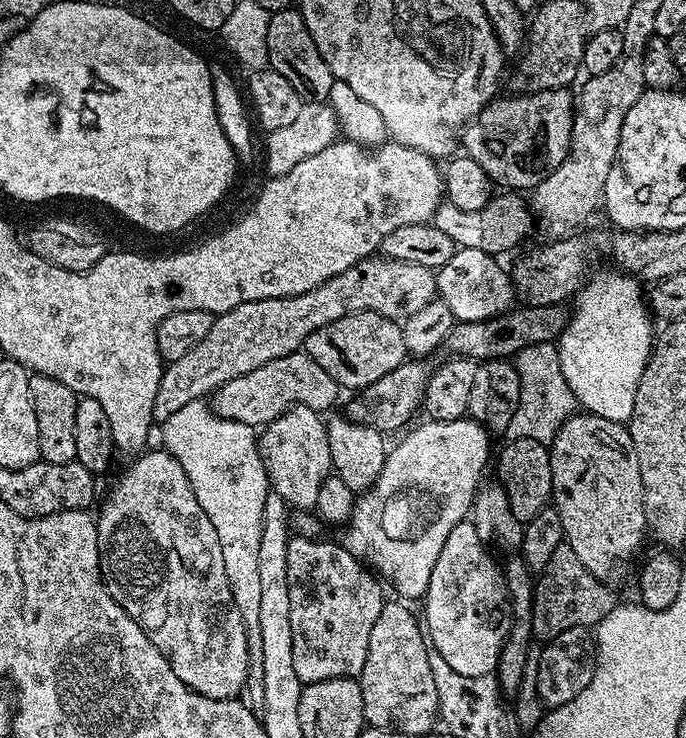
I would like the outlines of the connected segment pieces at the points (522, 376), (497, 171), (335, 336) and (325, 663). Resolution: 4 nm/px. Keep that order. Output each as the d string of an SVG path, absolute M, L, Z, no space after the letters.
M554 342L538 343L524 348L514 358L519 372L519 402L504 433L507 441L530 438L539 444L549 445L558 429L577 411L578 405L562 374L557 350L558 346Z
M567 87L562 88L547 88L541 92L533 92L531 94L512 94L509 100L500 100L501 98L493 98L489 104L483 108L476 115L475 120L469 124L464 125L462 129L462 152L463 155L474 158L474 162L478 162L478 166L482 166L486 170L486 174L491 178L493 185L499 186L500 184L504 190L520 190L516 188L525 188L531 190L548 175L553 172L558 166L562 166L562 162L568 157L568 149L572 147L572 118L574 115L574 96L573 93L568 93Z
M355 312L314 330L305 338L303 351L344 390L359 390L370 386L370 382L378 382L378 378L390 374L408 356L403 327L373 312Z
M296 535L289 539L286 550L286 586L290 586L290 642L294 674L298 674L301 685L339 676L359 677L362 666L366 666L370 630L374 630L374 622L378 622L378 614L382 614L382 606L386 602L379 583L381 581L361 561L344 549L343 543L307 540L304 536Z

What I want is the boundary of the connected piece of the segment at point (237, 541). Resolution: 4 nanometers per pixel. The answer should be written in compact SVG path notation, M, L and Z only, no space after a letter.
M201 399L187 403L176 410L170 418L161 423L163 449L171 453L180 466L186 471L187 480L202 510L210 518L217 531L219 546L222 551L222 562L226 571L227 584L230 586L231 598L242 617L246 628L248 670L244 685L238 697L240 704L255 713L261 713L265 704L263 689L263 651L262 626L259 625L259 606L262 593L259 584L258 551L259 539L262 538L262 509L270 491L268 475L265 474L258 445L258 434L251 424L222 419Z

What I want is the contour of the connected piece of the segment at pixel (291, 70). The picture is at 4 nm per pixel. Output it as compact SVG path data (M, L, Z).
M289 6L280 12L273 12L268 17L266 30L266 50L268 51L268 67L282 74L294 90L298 90L300 99L327 101L331 82L334 79L330 66L326 66L326 58L318 50L310 30L306 26L304 16L295 7Z

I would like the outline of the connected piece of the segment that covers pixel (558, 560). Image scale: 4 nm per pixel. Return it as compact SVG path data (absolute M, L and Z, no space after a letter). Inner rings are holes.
M562 542L554 554L550 554L550 562L539 569L532 590L532 635L537 641L553 640L571 628L591 629L602 622L606 614L616 607L618 597L608 589L609 585L590 574L582 562L574 554L574 550Z

